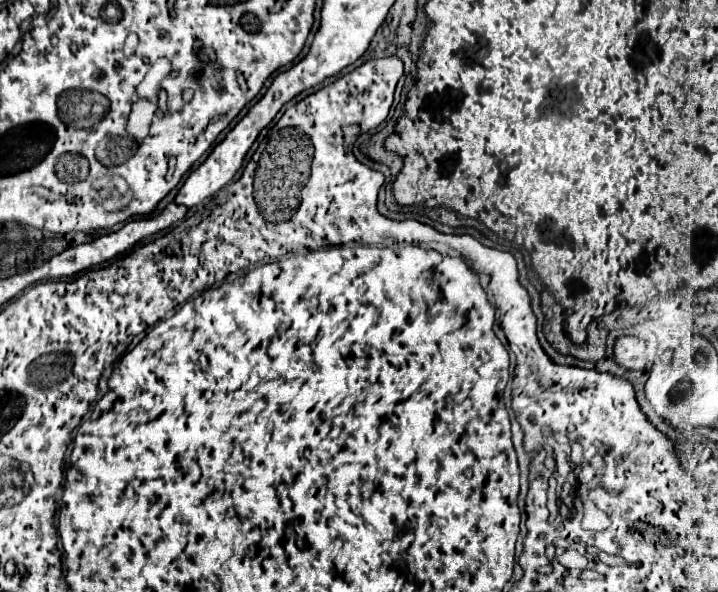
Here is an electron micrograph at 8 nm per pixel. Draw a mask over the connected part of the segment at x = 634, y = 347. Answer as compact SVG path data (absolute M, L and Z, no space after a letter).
M628 337L618 339L616 351L614 351L614 361L628 371L642 371L648 363L644 345L646 343L638 341L638 339L628 339Z

